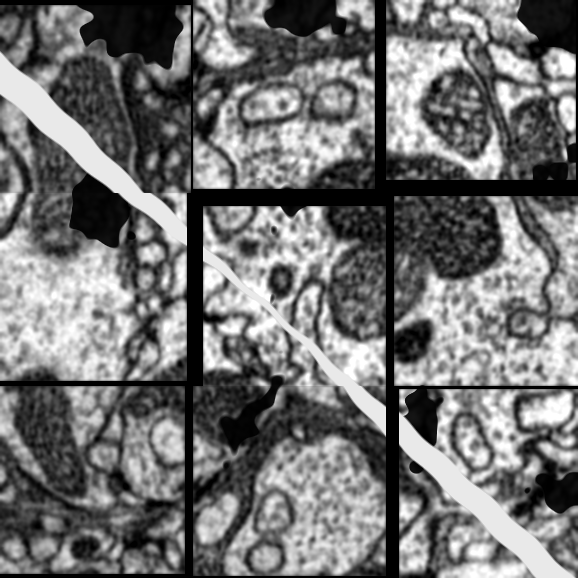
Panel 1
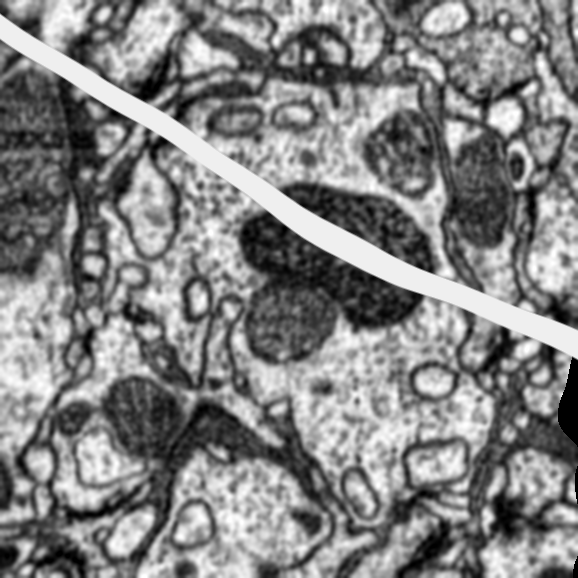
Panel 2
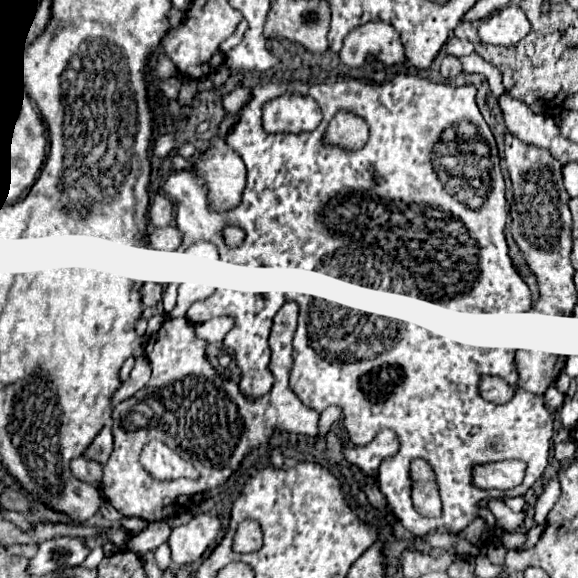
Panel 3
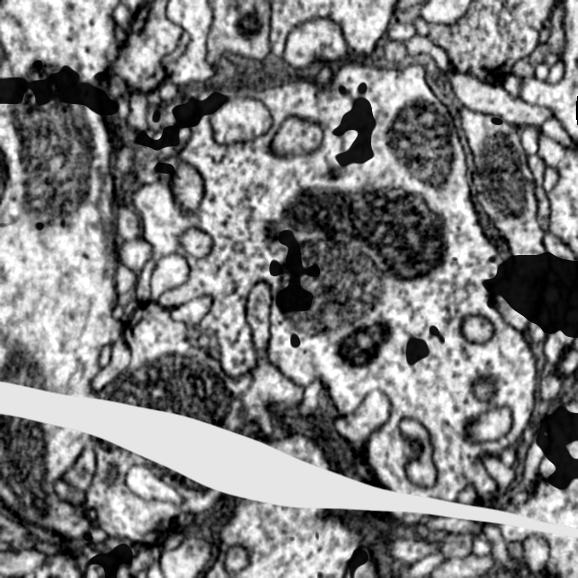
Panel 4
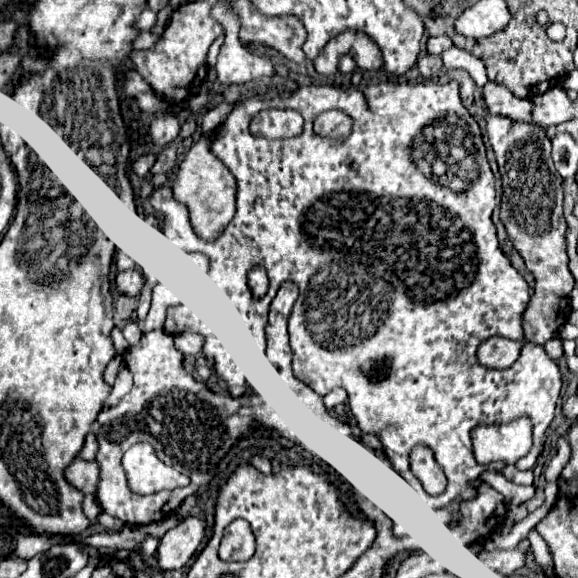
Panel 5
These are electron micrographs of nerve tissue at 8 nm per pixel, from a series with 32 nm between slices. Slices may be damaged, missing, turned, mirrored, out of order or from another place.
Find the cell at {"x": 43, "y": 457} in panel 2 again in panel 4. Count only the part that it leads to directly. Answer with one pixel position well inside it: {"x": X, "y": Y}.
{"x": 71, "y": 495}

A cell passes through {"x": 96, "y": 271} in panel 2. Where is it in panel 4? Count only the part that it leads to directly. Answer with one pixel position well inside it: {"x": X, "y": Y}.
{"x": 133, "y": 254}

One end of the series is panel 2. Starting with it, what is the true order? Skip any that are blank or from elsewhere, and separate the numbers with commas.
2, 5, 1, 3, 4

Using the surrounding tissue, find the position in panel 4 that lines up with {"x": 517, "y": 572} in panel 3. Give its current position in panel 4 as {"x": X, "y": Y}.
{"x": 514, "y": 542}

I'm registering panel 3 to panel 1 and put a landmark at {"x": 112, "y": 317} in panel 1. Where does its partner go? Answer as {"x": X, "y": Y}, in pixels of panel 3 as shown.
{"x": 112, "y": 331}

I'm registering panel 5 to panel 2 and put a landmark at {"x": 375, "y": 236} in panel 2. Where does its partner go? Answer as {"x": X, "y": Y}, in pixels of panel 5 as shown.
{"x": 420, "y": 236}

